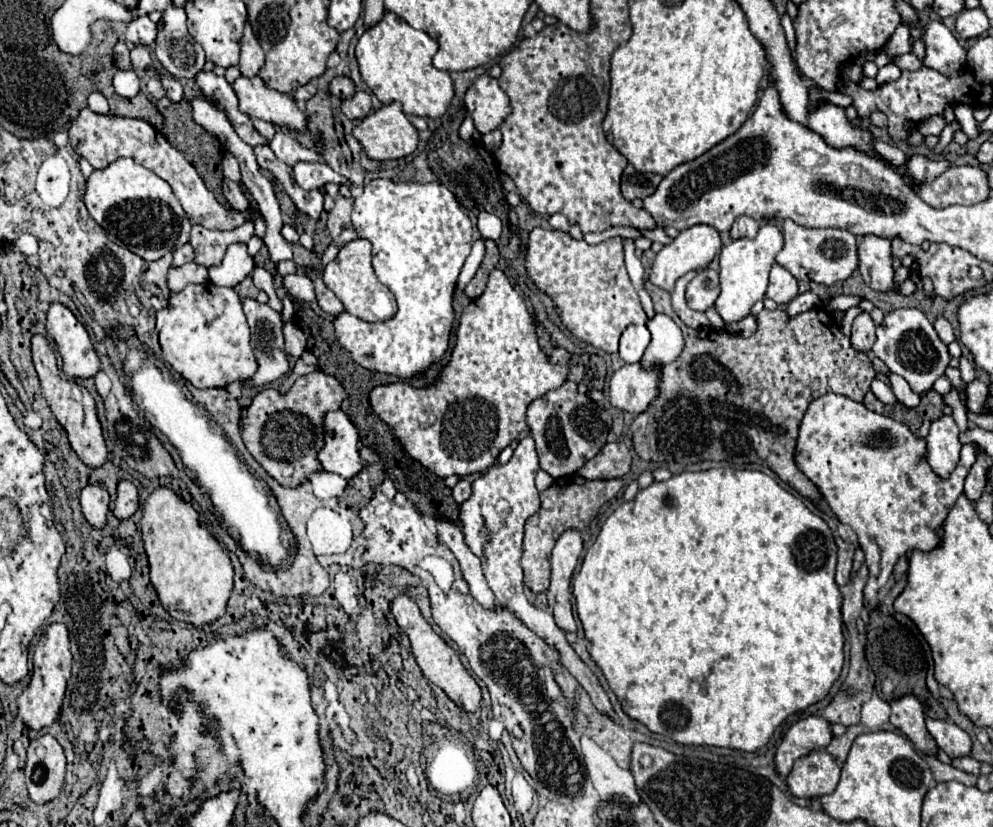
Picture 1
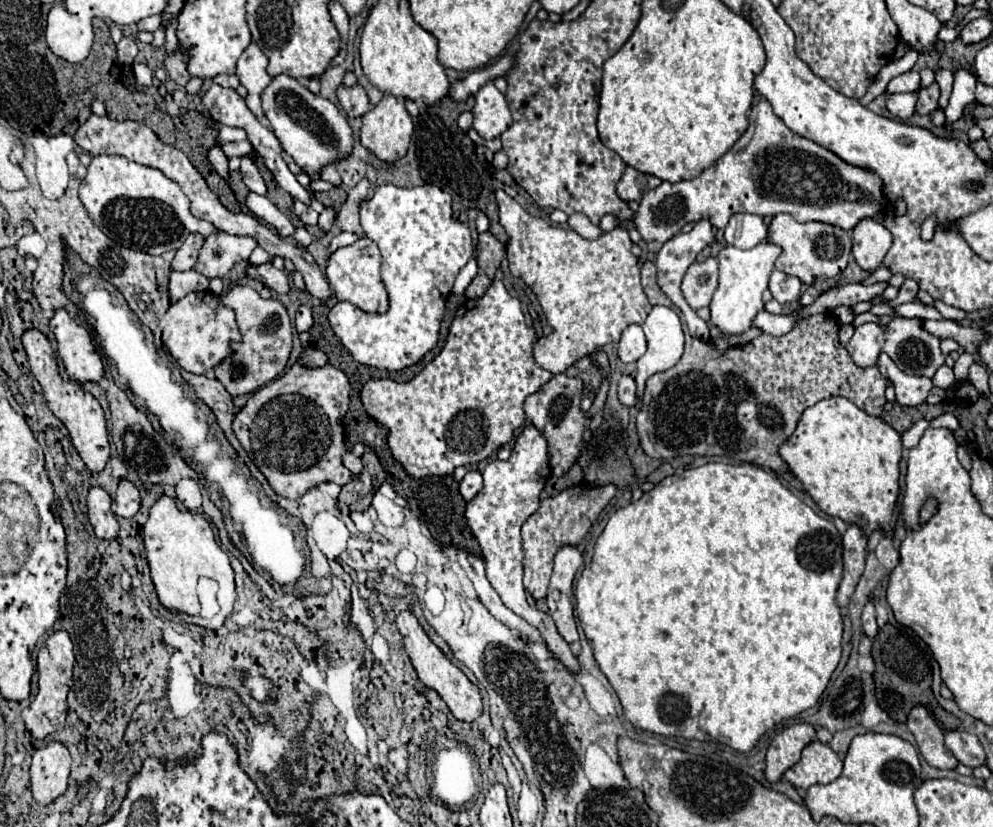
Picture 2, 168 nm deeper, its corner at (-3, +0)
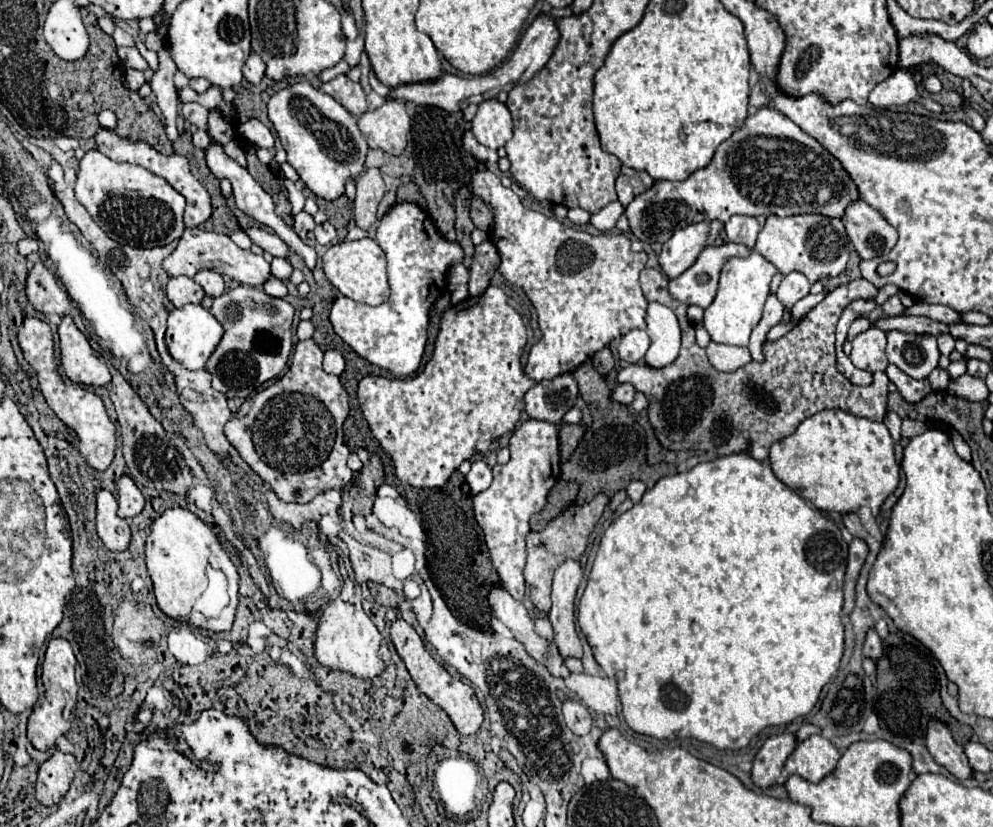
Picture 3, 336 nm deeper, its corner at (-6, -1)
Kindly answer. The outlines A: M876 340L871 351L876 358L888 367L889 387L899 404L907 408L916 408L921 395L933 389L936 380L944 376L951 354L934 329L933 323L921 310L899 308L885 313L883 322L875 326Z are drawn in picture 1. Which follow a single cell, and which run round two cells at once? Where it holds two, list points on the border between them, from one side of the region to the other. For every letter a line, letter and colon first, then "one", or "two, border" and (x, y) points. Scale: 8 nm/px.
A: two, border (890, 373), (897, 373), (915, 393), (920, 395)

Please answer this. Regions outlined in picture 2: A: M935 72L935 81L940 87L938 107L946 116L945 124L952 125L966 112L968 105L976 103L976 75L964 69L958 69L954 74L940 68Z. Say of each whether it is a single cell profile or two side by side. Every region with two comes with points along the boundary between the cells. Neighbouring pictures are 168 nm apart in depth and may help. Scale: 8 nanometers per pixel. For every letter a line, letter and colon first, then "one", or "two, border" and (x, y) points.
A: two, border (954, 74), (950, 96), (944, 109)

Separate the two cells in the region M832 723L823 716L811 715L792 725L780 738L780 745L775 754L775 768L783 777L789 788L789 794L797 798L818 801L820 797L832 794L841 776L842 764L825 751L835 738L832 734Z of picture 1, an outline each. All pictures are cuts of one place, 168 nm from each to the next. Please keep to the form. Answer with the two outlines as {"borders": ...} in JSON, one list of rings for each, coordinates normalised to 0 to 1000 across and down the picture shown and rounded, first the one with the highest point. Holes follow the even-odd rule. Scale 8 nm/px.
{"borders":[[[[817,865],[800,874],[784,895],[779,917],[781,932],[793,940],[804,917],[833,904],[841,892],[838,877],[825,865]]],[[[831,906],[804,917],[798,932],[791,940],[795,960],[819,969],[838,960],[844,949],[847,927],[848,924],[845,924]]]]}

